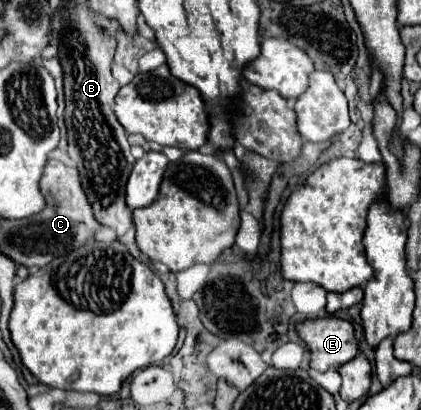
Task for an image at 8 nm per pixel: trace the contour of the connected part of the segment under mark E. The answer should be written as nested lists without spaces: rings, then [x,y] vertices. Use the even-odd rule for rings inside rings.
[[[308,319],[298,325],[298,335],[308,343],[312,351],[310,367],[316,371],[336,371],[358,355],[354,327],[344,319]]]

